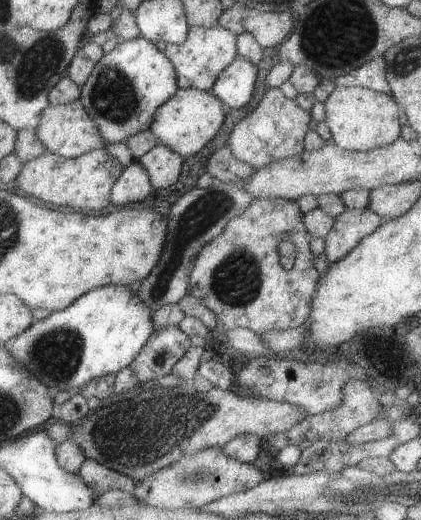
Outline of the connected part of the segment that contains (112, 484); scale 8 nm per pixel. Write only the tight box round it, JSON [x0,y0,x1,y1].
[77,458,135,496]

